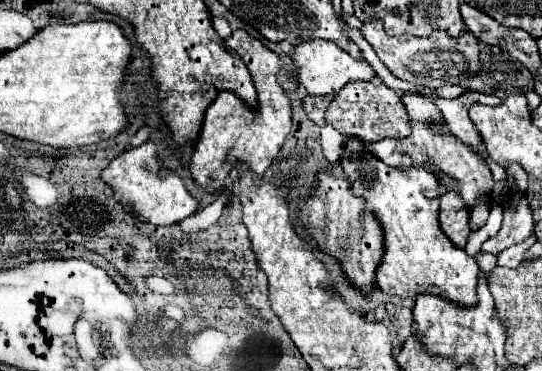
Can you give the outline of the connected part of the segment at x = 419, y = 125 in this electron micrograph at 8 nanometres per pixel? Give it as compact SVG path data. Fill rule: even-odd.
M403 93L401 99L409 113L411 135L405 139L381 139L377 143L369 143L367 149L391 167L407 167L407 165L429 167L427 159L431 159L433 163L437 163L441 171L445 171L447 175L459 181L459 195L465 199L467 207L471 209L477 203L477 199L485 197L493 189L493 177L487 163L481 159L481 155L473 147L465 145L459 137L451 133L433 97L427 97L423 93Z

